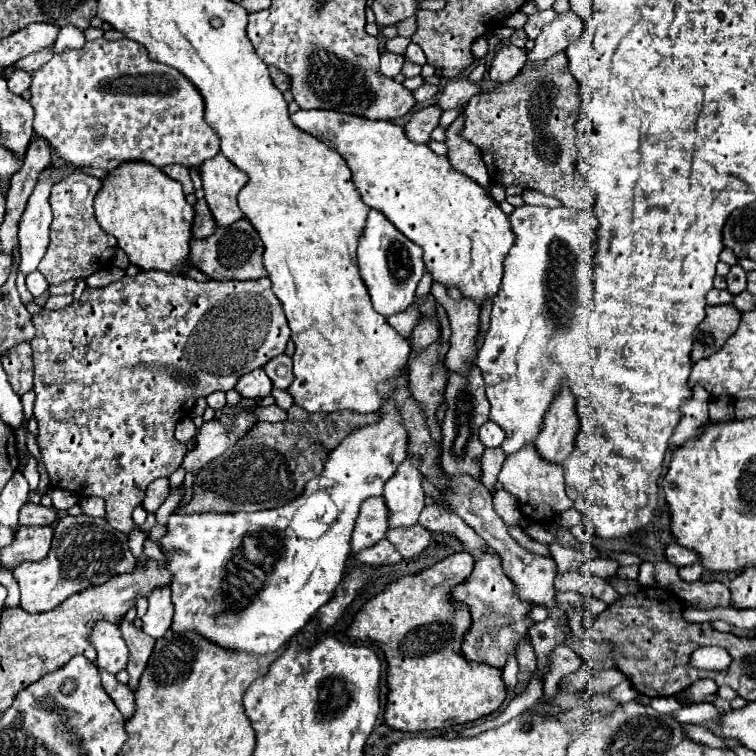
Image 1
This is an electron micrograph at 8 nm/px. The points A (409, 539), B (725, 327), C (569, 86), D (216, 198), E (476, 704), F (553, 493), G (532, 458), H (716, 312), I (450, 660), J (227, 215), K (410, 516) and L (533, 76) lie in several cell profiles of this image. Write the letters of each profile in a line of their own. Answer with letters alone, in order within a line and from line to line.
A
B H
C L
D J
E I
F G
K

